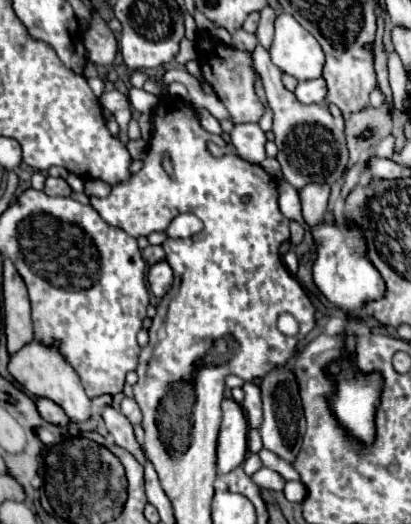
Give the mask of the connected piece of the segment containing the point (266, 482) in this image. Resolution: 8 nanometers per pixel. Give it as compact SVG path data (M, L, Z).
M260 467L260 469L252 475L252 481L254 481L258 487L266 487L266 489L272 489L272 491L282 491L282 487L284 487L282 477L280 477L276 471L268 469L268 467Z

